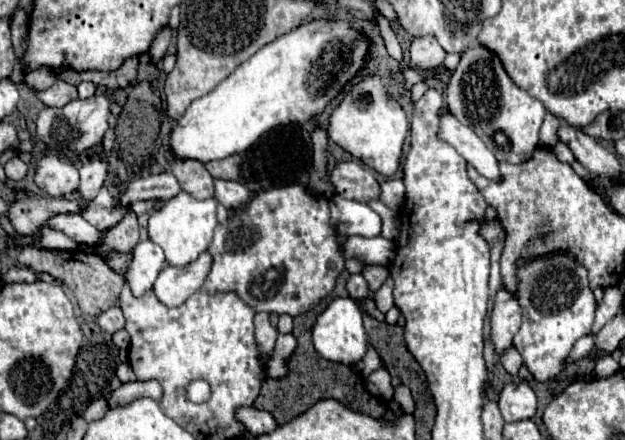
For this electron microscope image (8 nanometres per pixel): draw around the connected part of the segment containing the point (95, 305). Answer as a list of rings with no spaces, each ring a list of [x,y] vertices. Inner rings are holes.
[[[22,248],[18,260],[36,270],[36,272],[48,272],[54,278],[62,280],[76,296],[78,306],[82,312],[98,316],[100,312],[108,310],[114,300],[118,298],[122,286],[124,286],[124,276],[114,272],[98,254],[86,254],[82,250],[64,250],[64,252],[54,252],[54,250],[38,250],[38,248]]]

